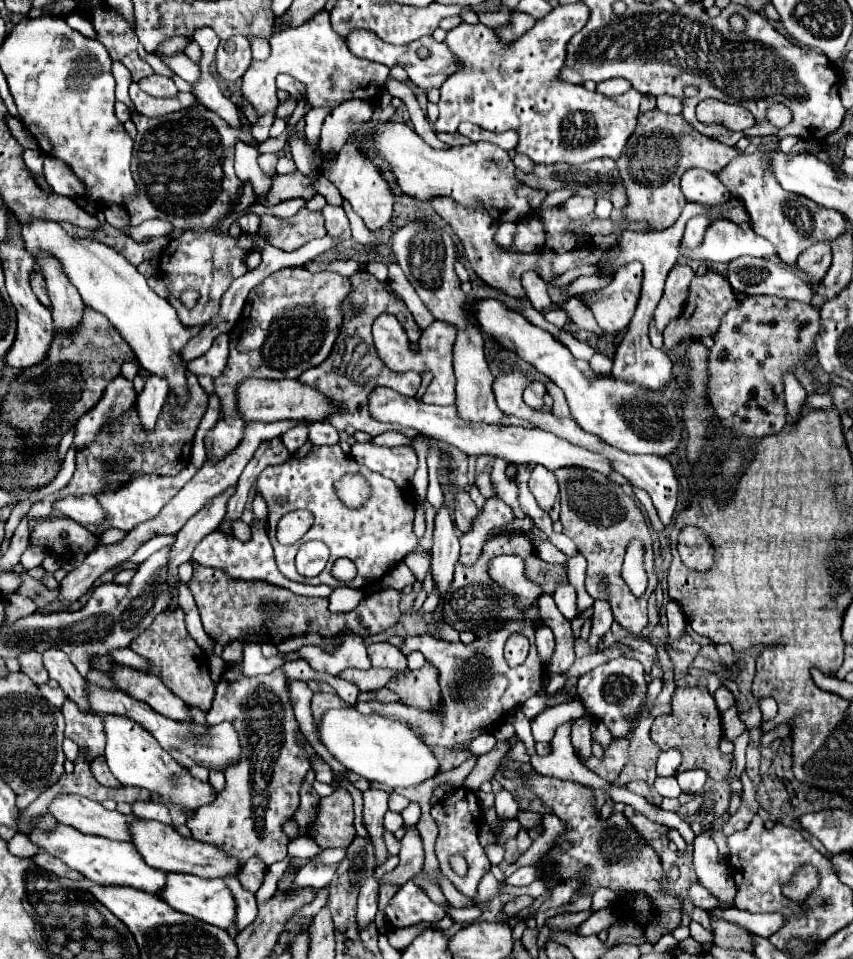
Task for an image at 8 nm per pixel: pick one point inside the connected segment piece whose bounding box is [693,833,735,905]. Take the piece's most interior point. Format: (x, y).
(715, 875)

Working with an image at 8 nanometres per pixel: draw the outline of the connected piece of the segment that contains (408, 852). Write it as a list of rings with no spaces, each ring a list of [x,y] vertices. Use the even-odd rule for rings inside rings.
[[[411,829],[401,839],[401,853],[399,853],[399,865],[393,871],[387,871],[383,879],[393,885],[407,883],[413,875],[417,875],[423,867],[423,845],[417,829]]]

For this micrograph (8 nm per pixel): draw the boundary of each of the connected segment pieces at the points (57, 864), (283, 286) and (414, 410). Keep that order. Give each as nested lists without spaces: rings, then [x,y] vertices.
[[[37,853],[31,857],[31,861],[35,861],[41,869],[53,873],[53,875],[61,875],[61,877],[69,877],[69,879],[83,879],[81,873],[75,873],[73,869],[67,869],[67,865],[63,865],[63,861],[47,855],[47,853]]]
[[[285,267],[267,277],[251,291],[247,305],[235,327],[229,333],[229,361],[223,373],[215,379],[215,393],[221,397],[221,417],[205,437],[209,457],[223,457],[227,449],[233,449],[243,437],[243,421],[235,413],[235,401],[231,401],[231,389],[243,377],[267,377],[267,379],[295,379],[303,371],[321,365],[341,331],[343,301],[349,299],[351,283],[333,271],[313,273],[305,267]]]
[[[375,387],[369,397],[369,415],[375,421],[383,423],[397,423],[401,427],[413,427],[417,433],[441,439],[445,443],[455,445],[461,449],[465,455],[473,457],[503,457],[509,463],[539,463],[545,465],[547,469],[559,469],[559,467],[585,467],[585,469],[595,469],[603,475],[611,473],[611,465],[605,457],[599,457],[597,453],[591,453],[583,447],[571,445],[569,441],[563,441],[555,437],[553,433],[541,431],[541,429],[527,429],[527,427],[515,427],[515,425],[487,425],[487,423],[473,423],[473,421],[463,421],[457,413],[455,405],[427,405],[423,401],[417,401],[415,397],[401,395],[389,387]]]

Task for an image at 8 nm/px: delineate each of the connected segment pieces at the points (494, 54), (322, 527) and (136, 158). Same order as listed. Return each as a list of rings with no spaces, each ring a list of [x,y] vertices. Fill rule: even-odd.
[[[583,3],[557,5],[511,43],[503,43],[483,23],[461,23],[447,31],[445,45],[457,57],[459,67],[441,85],[435,131],[455,133],[463,121],[489,131],[513,129],[519,135],[515,151],[527,155],[537,165],[583,165],[599,157],[617,161],[631,133],[635,133],[643,95],[629,89],[623,95],[607,97],[559,77],[567,57],[567,43],[583,29],[587,17],[589,9]]]
[[[331,445],[331,447],[313,447],[305,459],[299,461],[299,459],[291,457],[283,465],[267,467],[259,475],[257,491],[263,497],[267,497],[267,505],[269,505],[267,535],[275,549],[275,559],[277,559],[279,571],[285,573],[285,577],[289,577],[291,581],[363,589],[365,585],[381,579],[385,573],[389,573],[409,551],[413,551],[417,547],[419,539],[415,539],[415,533],[413,533],[415,511],[413,511],[413,505],[407,503],[407,495],[403,493],[403,489],[395,481],[379,477],[379,473],[361,471],[361,469],[363,467],[357,465],[351,455],[343,453],[339,445]],[[345,473],[361,473],[369,481],[371,495],[359,509],[347,509],[341,503],[341,499],[337,497],[335,481],[339,481]],[[279,499],[285,499],[285,503],[279,503]],[[297,509],[311,511],[315,523],[297,543],[281,545],[275,537],[277,523],[283,515],[287,515],[289,511],[297,511]],[[313,539],[323,541],[329,547],[331,557],[327,561],[327,567],[323,569],[323,573],[319,573],[315,577],[303,577],[295,569],[295,553],[297,553],[297,547],[301,547],[303,543],[313,541]],[[339,557],[347,557],[357,565],[357,577],[349,583],[341,583],[341,581],[333,579],[333,575],[331,575],[331,565]]]
[[[209,113],[209,121],[163,121],[161,117],[151,119],[133,115],[133,123],[137,125],[137,139],[131,169],[135,173],[135,181],[139,181],[141,195],[127,201],[125,209],[133,225],[157,217],[187,231],[169,241],[159,269],[171,289],[169,303],[177,309],[183,325],[205,327],[219,315],[221,297],[229,289],[231,281],[247,271],[243,261],[245,251],[237,247],[237,239],[211,233],[211,227],[225,217],[241,187],[241,181],[233,171],[233,147],[237,139],[249,145],[253,143],[249,123],[241,119],[245,131],[237,131],[215,113]],[[185,289],[199,293],[199,301],[193,309],[187,309],[179,299]]]

